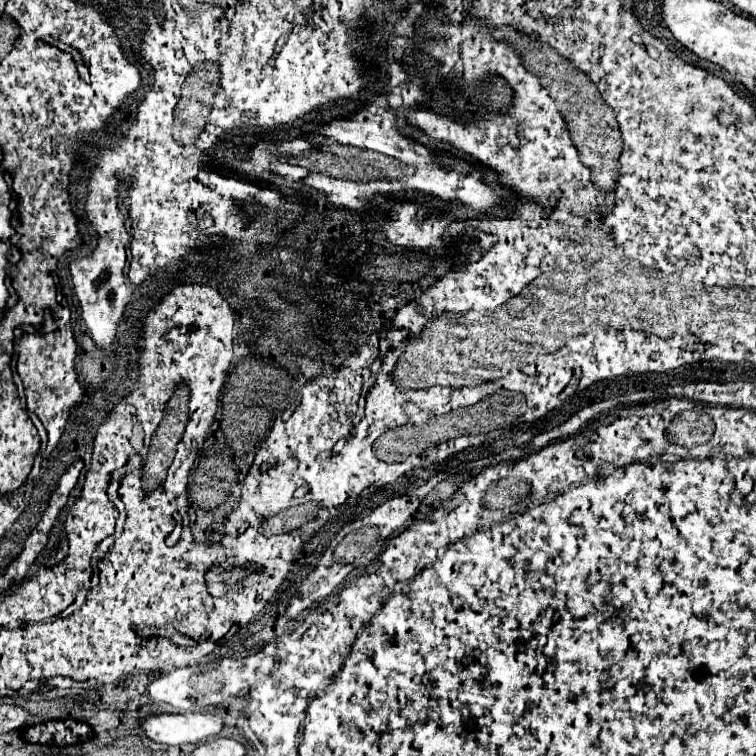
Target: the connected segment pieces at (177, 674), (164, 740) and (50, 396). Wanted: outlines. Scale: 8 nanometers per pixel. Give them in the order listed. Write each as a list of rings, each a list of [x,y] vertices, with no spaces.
[[[187,668],[175,670],[149,684],[149,696],[153,702],[167,702],[177,710],[191,710],[189,692],[191,688],[187,690]]]
[[[153,714],[139,720],[139,728],[151,742],[159,744],[197,744],[217,736],[223,728],[219,714]]]
[[[61,318],[59,324],[59,336],[53,334],[23,334],[21,336],[21,350],[17,356],[17,374],[21,376],[21,382],[25,386],[25,398],[27,398],[27,410],[35,412],[39,420],[43,422],[47,430],[48,441],[52,446],[57,446],[65,428],[65,420],[69,416],[69,410],[77,404],[81,398],[81,386],[77,382],[75,372],[75,338],[69,326],[67,318]]]

